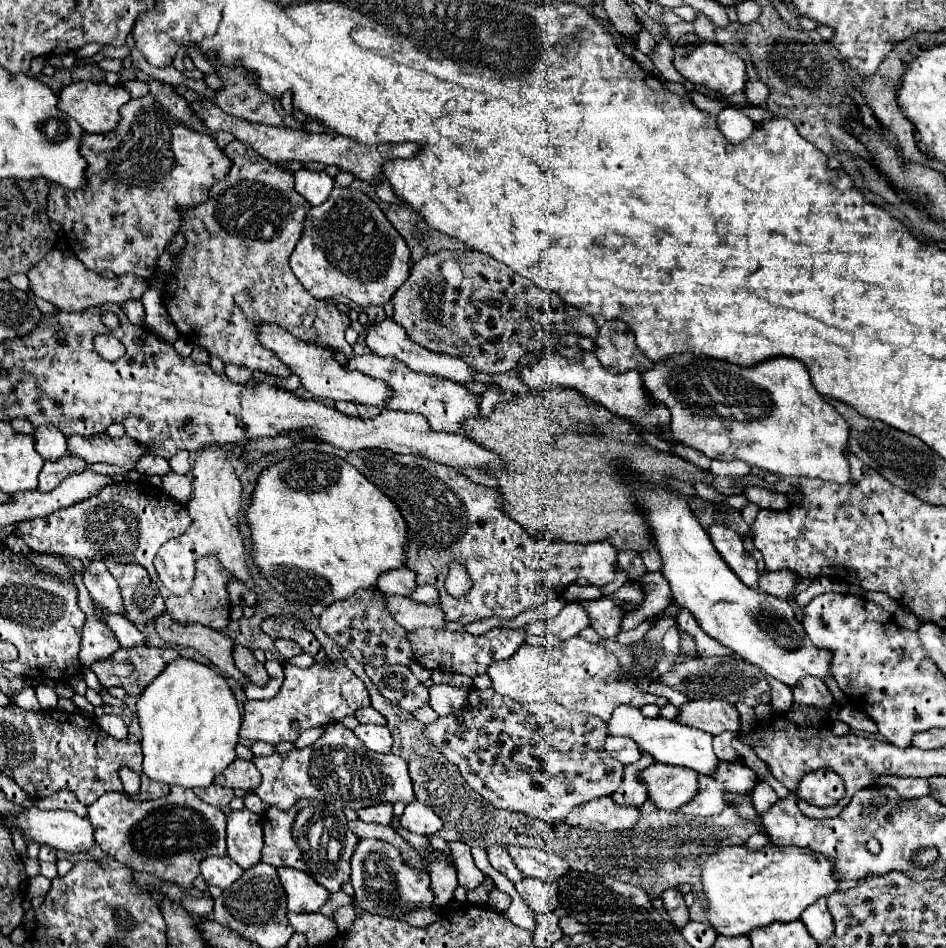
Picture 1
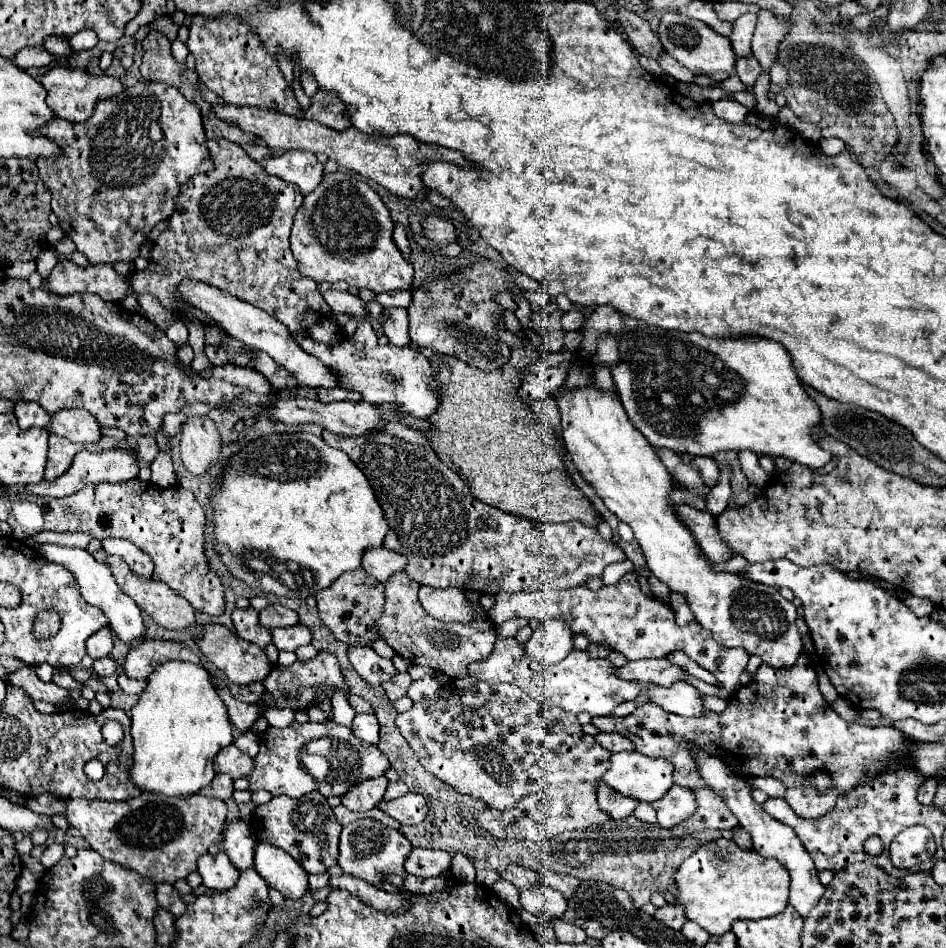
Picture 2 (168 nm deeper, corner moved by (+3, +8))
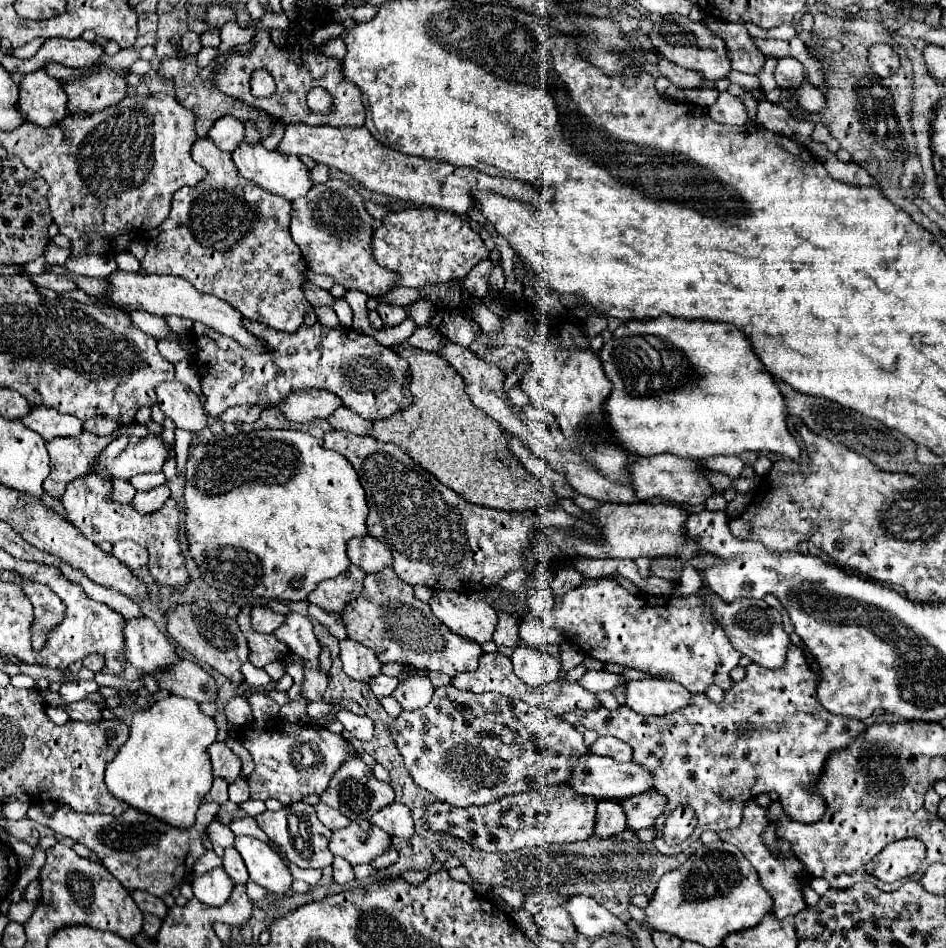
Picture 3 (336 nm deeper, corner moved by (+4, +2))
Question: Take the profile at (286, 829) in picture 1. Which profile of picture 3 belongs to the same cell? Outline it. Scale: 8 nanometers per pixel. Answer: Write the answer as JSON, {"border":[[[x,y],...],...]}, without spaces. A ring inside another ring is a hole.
{"border":[[[295,802],[289,804],[277,812],[273,810],[265,810],[263,814],[255,816],[259,828],[269,836],[269,840],[275,844],[275,848],[279,848],[295,866],[299,868],[317,868],[323,870],[325,866],[331,866],[333,862],[333,854],[329,850],[329,840],[331,840],[331,830],[327,830],[317,814],[315,808],[307,802]]]}

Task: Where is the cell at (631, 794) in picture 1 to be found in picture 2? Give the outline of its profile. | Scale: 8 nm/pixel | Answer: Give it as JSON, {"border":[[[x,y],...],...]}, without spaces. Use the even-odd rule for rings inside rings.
{"border":[[[600,784],[598,786],[598,804],[600,804],[600,810],[606,812],[612,820],[624,820],[638,806],[638,800],[622,796],[622,794],[614,792],[612,788],[604,788],[604,784]]]}

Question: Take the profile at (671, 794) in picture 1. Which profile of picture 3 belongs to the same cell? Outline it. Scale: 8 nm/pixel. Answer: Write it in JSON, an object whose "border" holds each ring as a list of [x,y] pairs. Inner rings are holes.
{"border":[[[589,754],[583,762],[579,762],[579,766],[575,766],[573,778],[569,778],[567,784],[573,786],[575,790],[579,790],[579,794],[591,794],[597,800],[603,800],[603,798],[605,800],[623,800],[623,798],[641,794],[645,790],[653,790],[653,780],[655,780],[653,774],[635,762],[623,764],[623,762],[615,762],[613,758],[607,758],[607,756]]]}

